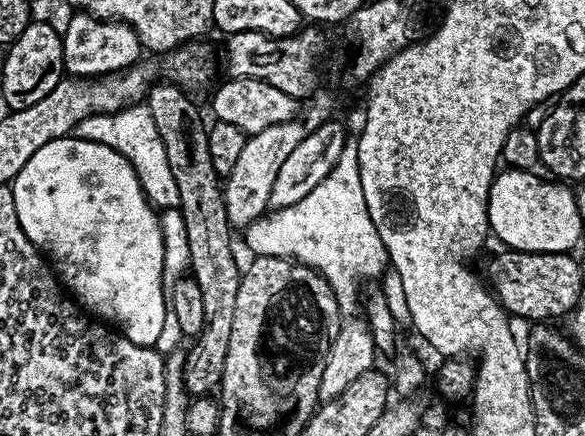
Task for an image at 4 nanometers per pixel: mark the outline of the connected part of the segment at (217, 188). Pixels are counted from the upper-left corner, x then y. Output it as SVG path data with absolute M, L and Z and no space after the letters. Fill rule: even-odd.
M157 83L147 94L147 107L151 111L151 119L155 119L159 139L163 139L163 147L167 151L167 163L171 166L171 175L175 175L175 187L179 187L181 218L183 223L187 223L189 268L193 280L199 283L199 291L203 291L203 327L190 344L194 345L184 354L185 366L182 369L182 379L189 395L209 395L220 386L223 367L227 363L227 343L231 343L231 322L235 320L235 295L239 295L243 269L242 266L237 266L237 261L233 258L233 245L229 242L231 226L227 217L227 207L224 205L223 181L211 163L211 147L207 147L209 138L207 121L201 118L196 103L188 96L192 97L182 86Z

